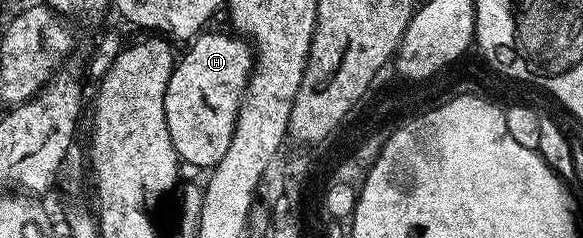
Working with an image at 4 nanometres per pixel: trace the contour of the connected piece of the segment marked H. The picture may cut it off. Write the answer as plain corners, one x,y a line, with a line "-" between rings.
204,31
186,46
187,54
176,60
175,70
167,78
165,91
165,123
169,127
169,139
180,162
196,165
204,171
210,170
229,151
233,131
237,123
239,108
247,84
251,82
251,71
255,68
255,54
252,46
234,32
211,33

